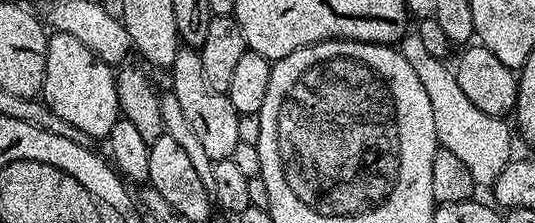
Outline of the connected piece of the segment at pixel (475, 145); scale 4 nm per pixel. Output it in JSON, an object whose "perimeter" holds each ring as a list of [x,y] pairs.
{"perimeter":[[[417,33],[405,35],[400,40],[398,49],[402,53],[402,57],[406,57],[406,61],[410,61],[410,69],[414,69],[414,73],[418,73],[418,81],[422,81],[422,89],[426,89],[426,97],[430,97],[430,110],[434,113],[437,144],[443,150],[455,153],[466,164],[466,169],[470,169],[470,177],[474,177],[476,184],[484,185],[485,183],[485,185],[491,185],[495,183],[496,178],[502,173],[502,169],[506,169],[514,159],[514,154],[512,155],[513,128],[511,126],[508,128],[504,124],[507,122],[503,118],[490,117],[490,113],[482,113],[482,109],[478,109],[478,105],[473,105],[470,97],[466,97],[466,93],[462,93],[461,87],[458,86],[455,70],[449,64],[447,67],[444,64],[445,60],[441,56],[430,53]]]}

